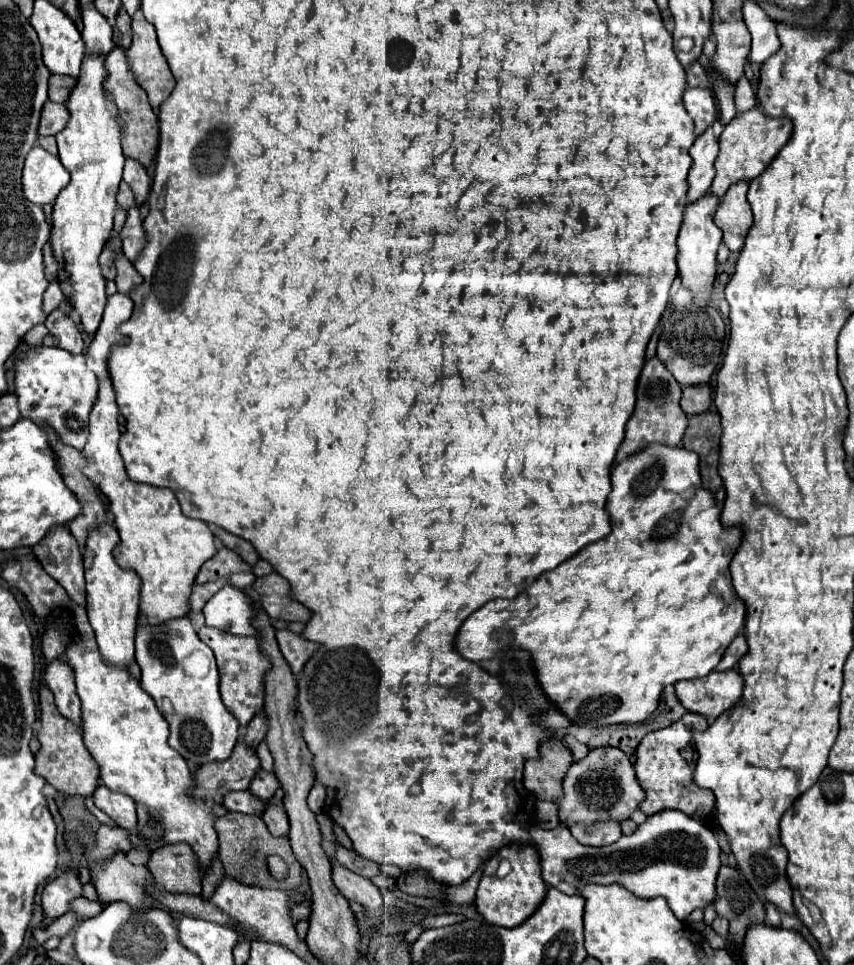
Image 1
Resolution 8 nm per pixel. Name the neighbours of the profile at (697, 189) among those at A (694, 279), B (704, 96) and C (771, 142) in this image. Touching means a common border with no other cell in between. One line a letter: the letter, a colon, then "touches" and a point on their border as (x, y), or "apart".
A: touches (699, 197)
B: touches (703, 131)
C: touches (714, 166)

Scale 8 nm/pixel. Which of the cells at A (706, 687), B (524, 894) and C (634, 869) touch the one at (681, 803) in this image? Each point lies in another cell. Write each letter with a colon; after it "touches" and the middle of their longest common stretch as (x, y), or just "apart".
A: touches (699, 714)
B: apart
C: touches (681, 812)

